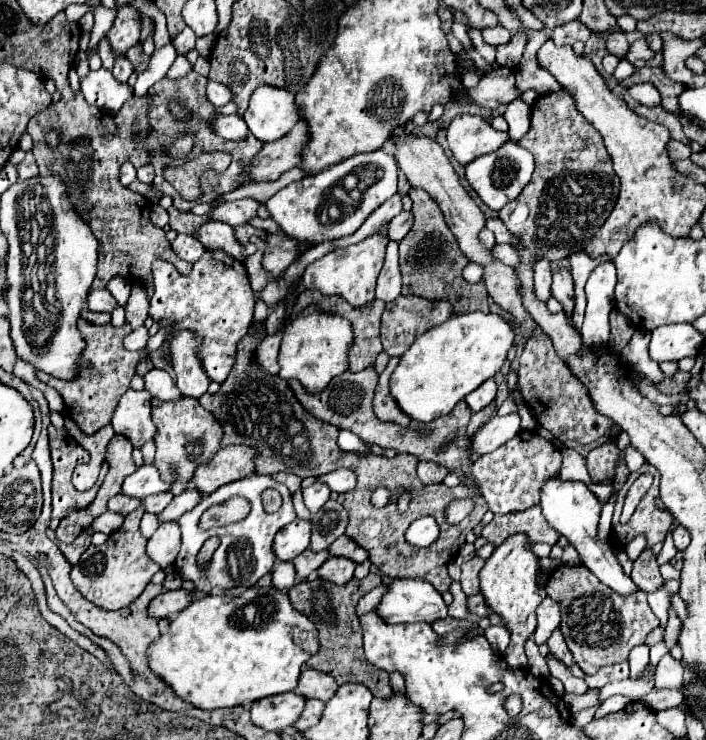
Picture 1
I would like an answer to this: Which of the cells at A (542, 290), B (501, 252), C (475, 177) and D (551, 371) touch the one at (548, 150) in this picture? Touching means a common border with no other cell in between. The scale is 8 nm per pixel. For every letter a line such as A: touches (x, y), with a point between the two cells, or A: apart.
A: touches (532, 277)
B: touches (519, 256)
C: touches (530, 177)
D: touches (551, 341)

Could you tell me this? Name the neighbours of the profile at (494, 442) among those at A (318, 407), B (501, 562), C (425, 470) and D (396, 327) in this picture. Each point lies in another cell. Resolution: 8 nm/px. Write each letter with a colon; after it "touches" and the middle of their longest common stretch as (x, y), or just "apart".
A: touches (470, 447)
B: apart
C: apart
D: apart

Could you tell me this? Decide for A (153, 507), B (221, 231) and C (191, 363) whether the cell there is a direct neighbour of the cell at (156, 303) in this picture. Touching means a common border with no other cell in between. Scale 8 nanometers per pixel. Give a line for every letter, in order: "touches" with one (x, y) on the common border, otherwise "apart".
A: apart
B: touches (223, 252)
C: touches (196, 351)

